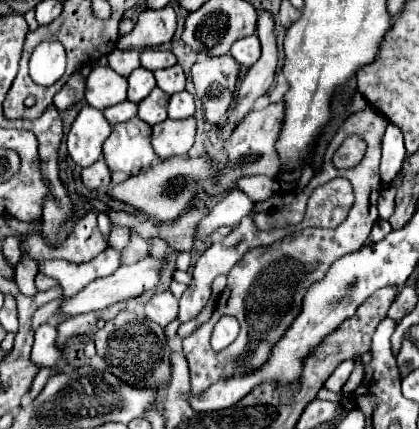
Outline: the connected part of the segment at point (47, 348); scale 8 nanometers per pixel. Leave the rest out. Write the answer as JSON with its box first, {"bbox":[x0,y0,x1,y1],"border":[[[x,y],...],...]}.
{"bbox":[30,323,62,367],"border":[[[42,323],[36,329],[36,339],[32,345],[32,353],[30,359],[34,361],[34,365],[42,365],[42,367],[54,367],[60,359],[62,351],[56,345],[56,327]]]}

